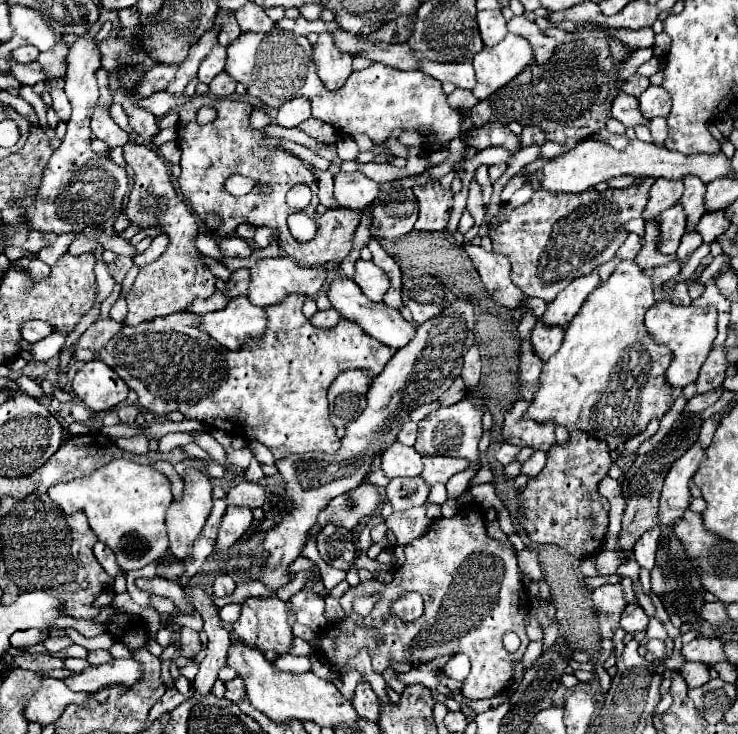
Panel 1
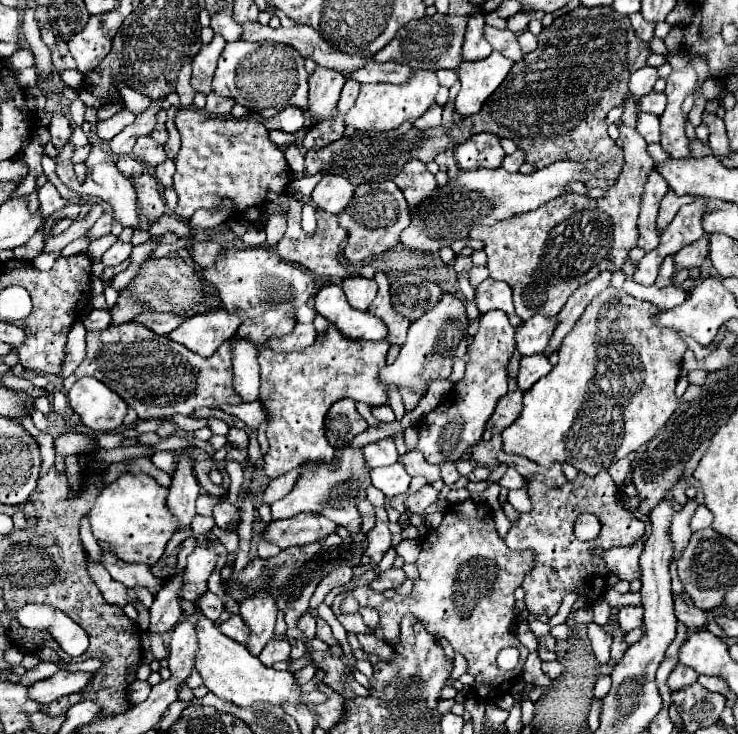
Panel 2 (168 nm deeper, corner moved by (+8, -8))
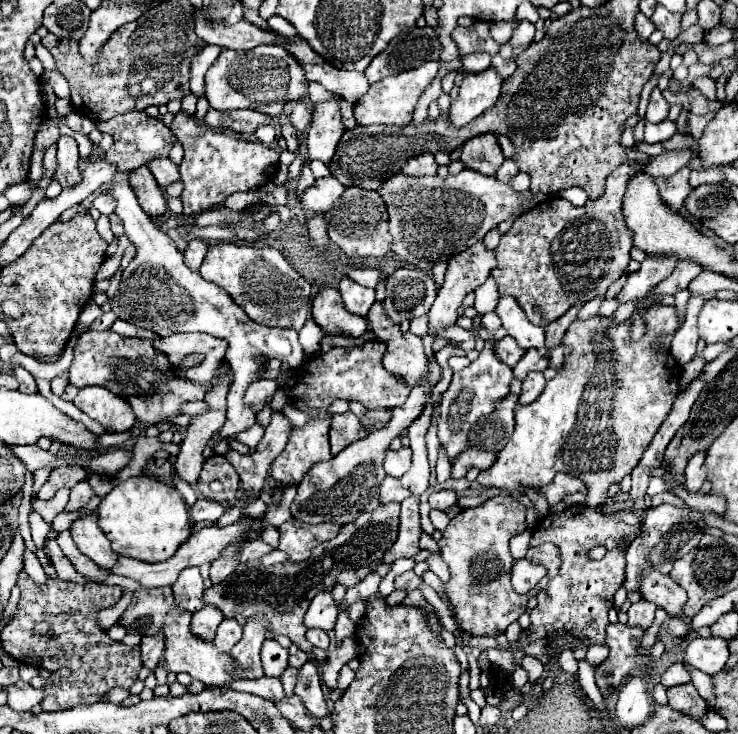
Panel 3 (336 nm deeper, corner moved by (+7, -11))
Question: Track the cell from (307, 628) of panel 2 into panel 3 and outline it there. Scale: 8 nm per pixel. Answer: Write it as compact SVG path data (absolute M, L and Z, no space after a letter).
M308 630L306 632L306 638L314 644L314 646L318 646L318 648L322 648L322 650L326 650L328 648L328 634L324 632L324 630Z

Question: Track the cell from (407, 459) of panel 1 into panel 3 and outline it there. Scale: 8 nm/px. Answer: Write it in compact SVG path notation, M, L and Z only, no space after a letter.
M386 476L382 486L380 486L380 502L382 504L388 504L388 502L402 502L410 496L410 492L406 488L402 488L400 480L398 478L392 478L392 476Z

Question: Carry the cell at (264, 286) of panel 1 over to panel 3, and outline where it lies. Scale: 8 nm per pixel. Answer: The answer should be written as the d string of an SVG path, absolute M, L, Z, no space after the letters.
M214 242L208 246L200 266L200 276L224 288L232 300L258 324L300 330L306 322L302 316L310 310L312 286L272 246L256 248L238 242Z

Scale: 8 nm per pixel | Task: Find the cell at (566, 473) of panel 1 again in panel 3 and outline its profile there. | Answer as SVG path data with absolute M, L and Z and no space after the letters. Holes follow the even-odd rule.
M570 506L562 514L546 514L534 528L532 546L542 542L552 542L562 552L562 568L552 582L538 592L538 606L530 612L530 628L522 630L518 644L528 646L538 640L554 640L560 634L570 634L572 644L568 650L576 650L578 646L586 644L604 644L606 640L606 626L608 626L608 610L614 606L614 594L624 582L624 552L618 548L618 540L628 536L626 542L630 544L638 530L636 526L628 526L614 516L602 514L600 508L590 506ZM596 546L606 548L606 556L596 562L588 558L588 552Z

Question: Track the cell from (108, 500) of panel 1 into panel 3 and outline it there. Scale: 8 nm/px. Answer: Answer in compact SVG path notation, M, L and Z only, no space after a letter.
M150 476L128 478L114 486L112 492L102 498L98 516L98 526L112 542L112 550L120 556L142 562L164 562L172 558L178 546L192 536L192 524L184 498L174 486Z

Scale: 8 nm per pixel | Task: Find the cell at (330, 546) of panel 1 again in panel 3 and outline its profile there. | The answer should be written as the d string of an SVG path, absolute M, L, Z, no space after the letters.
M320 592L310 602L310 608L304 616L304 624L306 624L306 628L320 628L324 632L330 632L336 626L338 614L340 614L340 610L338 610L332 594L330 592Z

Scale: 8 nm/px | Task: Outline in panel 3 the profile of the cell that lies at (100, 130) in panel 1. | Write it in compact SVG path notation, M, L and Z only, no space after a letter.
M128 182L114 184L110 194L118 202L116 214L124 222L126 236L136 246L136 258L128 268L124 268L116 296L110 300L112 312L120 320L152 330L162 338L178 332L206 332L228 342L226 360L232 368L234 380L228 392L228 414L220 430L220 438L236 438L236 434L248 430L256 422L252 408L246 406L242 398L246 388L260 378L260 368L266 362L264 356L268 360L278 358L280 362L288 362L292 364L292 368L298 368L306 360L304 350L298 342L298 332L256 324L246 316L246 312L240 310L238 304L234 304L228 292L192 272L184 264L184 256L176 248L176 242L160 228L156 228L152 218L140 208L136 194L132 192Z

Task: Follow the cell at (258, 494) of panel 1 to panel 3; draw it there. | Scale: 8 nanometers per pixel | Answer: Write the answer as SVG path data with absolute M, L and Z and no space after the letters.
M196 500L196 504L190 506L190 518L194 522L202 522L202 520L216 522L222 514L224 514L224 506L214 500Z

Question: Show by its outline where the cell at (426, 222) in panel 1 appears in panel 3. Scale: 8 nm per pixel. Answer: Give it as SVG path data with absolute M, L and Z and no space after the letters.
M420 154L414 156L412 160L408 160L408 164L404 164L404 172L410 176L436 176L438 164L434 160L434 154Z

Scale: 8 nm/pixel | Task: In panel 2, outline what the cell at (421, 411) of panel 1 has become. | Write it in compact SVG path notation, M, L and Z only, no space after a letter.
M383 405L380 407L374 407L371 409L373 416L381 422L393 422L394 412L389 405Z

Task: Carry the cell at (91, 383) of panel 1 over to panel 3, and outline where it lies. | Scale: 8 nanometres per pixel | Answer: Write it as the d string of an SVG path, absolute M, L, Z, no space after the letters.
M86 386L74 398L74 406L92 420L106 426L110 432L126 432L134 426L136 416L124 398L100 386Z

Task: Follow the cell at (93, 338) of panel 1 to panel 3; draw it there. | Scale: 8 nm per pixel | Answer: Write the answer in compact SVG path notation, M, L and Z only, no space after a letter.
M106 312L102 318L98 318L90 324L90 330L108 330L114 324L114 320L116 320L116 316L112 312Z

